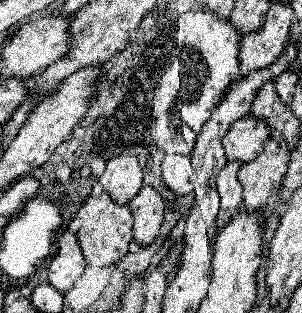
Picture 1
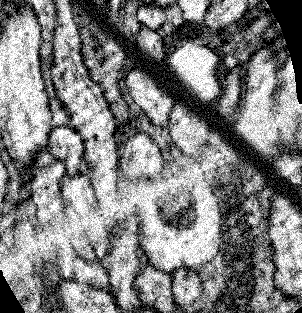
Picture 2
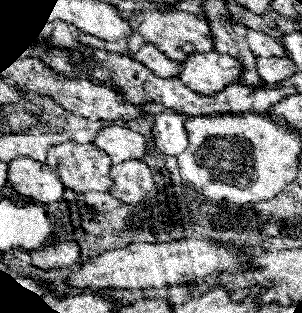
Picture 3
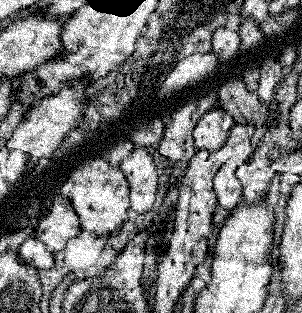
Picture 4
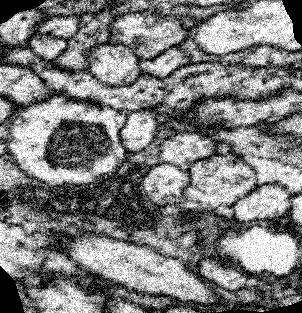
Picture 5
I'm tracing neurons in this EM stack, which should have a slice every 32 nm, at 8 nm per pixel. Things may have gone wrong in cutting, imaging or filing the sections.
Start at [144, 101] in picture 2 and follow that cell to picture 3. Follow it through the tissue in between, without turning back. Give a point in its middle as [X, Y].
[121, 143]

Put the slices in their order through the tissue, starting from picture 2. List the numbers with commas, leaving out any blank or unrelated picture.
2, 4, 1, 5, 3

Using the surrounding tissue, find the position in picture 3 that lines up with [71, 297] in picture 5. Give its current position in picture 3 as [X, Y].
[200, 310]

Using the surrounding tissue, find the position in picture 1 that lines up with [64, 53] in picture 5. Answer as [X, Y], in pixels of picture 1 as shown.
[278, 96]

